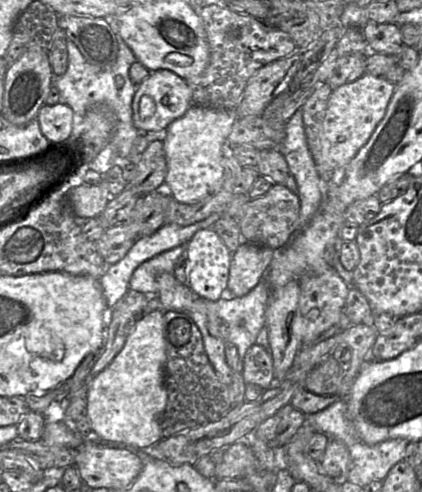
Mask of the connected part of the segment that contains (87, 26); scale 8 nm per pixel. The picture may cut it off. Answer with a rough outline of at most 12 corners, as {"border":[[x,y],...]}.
{"border":[[61,15],[87,62],[114,65],[118,41],[105,18]]}

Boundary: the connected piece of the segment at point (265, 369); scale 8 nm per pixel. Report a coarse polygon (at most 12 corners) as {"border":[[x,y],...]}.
{"border":[[255,343],[246,352],[246,384],[274,383],[271,353]]}

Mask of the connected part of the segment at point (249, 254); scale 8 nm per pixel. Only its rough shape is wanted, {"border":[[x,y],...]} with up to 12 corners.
{"border":[[242,242],[232,253],[227,290],[247,295],[274,250]]}

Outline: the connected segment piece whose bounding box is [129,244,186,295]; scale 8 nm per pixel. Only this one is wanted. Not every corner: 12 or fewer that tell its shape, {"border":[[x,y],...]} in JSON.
{"border":[[186,244],[139,265],[129,288],[158,294],[158,276],[174,272]]}

